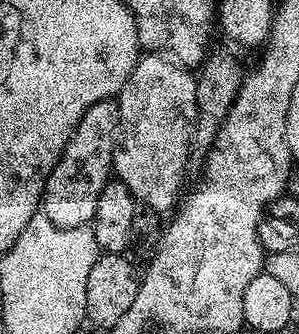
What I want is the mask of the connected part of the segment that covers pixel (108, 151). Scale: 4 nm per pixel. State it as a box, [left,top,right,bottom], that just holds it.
[40,98,120,229]

